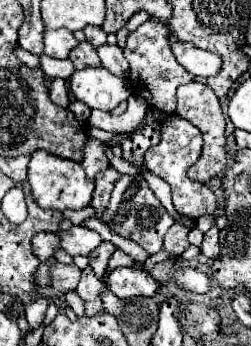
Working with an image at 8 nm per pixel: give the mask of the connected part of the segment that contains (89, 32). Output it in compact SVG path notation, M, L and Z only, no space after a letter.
M87 26L87 28L83 28L83 32L87 36L87 42L91 42L95 48L99 48L99 46L105 44L107 34L99 26Z

